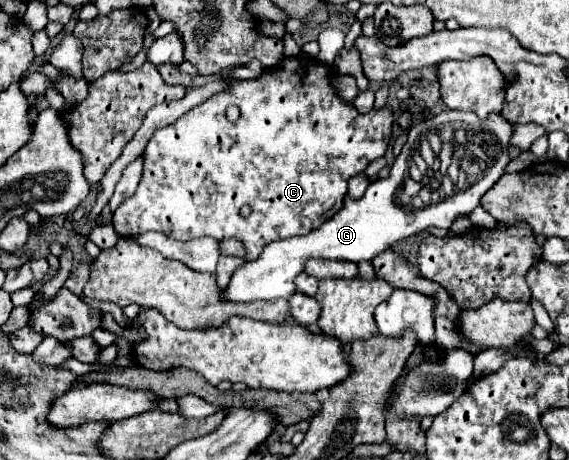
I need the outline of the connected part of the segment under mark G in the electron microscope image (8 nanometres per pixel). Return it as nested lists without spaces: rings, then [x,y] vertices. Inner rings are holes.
[[[446,109],[440,114],[434,116],[431,120],[421,121],[421,123],[413,123],[411,127],[409,127],[409,137],[407,137],[407,143],[403,145],[403,149],[401,149],[401,153],[399,153],[399,157],[395,159],[395,163],[391,167],[390,173],[388,177],[385,179],[377,179],[377,181],[373,181],[369,187],[367,187],[367,191],[365,191],[365,195],[361,197],[361,199],[351,199],[351,197],[345,197],[345,203],[343,203],[343,207],[341,207],[341,211],[337,213],[337,215],[333,215],[329,221],[325,221],[319,229],[315,229],[315,231],[311,231],[309,235],[303,235],[303,237],[289,237],[289,239],[285,239],[285,241],[277,241],[277,243],[273,243],[273,245],[267,245],[265,249],[263,249],[263,253],[257,257],[257,259],[253,259],[253,261],[245,261],[241,267],[237,267],[235,269],[235,273],[231,275],[231,279],[229,279],[229,283],[227,283],[227,287],[225,289],[221,289],[221,299],[223,301],[233,301],[233,303],[247,303],[247,301],[255,301],[255,299],[279,299],[279,297],[283,297],[283,299],[289,299],[293,293],[295,293],[295,285],[293,285],[293,277],[297,277],[301,271],[303,271],[303,265],[305,265],[305,261],[307,259],[313,259],[313,257],[321,257],[321,259],[345,259],[345,261],[353,261],[353,263],[359,263],[359,261],[371,261],[373,257],[377,257],[379,253],[383,253],[385,249],[389,249],[393,243],[397,243],[397,241],[401,241],[401,239],[405,239],[405,237],[409,237],[409,235],[415,235],[415,233],[421,233],[421,231],[425,231],[425,229],[429,229],[429,227],[445,227],[445,229],[449,229],[451,225],[453,225],[453,221],[457,221],[459,217],[465,217],[465,215],[469,215],[477,205],[479,205],[479,199],[483,197],[483,193],[487,193],[495,183],[497,183],[497,179],[505,173],[505,167],[507,167],[507,163],[511,161],[511,157],[509,157],[509,141],[511,141],[511,135],[513,135],[513,125],[509,123],[509,121],[505,121],[501,115],[497,115],[497,113],[489,113],[489,117],[487,117],[487,121],[485,121],[485,129],[491,133],[491,135],[495,135],[495,139],[497,139],[497,151],[495,151],[495,161],[491,161],[489,165],[487,165],[487,169],[485,169],[485,173],[483,173],[483,177],[477,181],[477,183],[473,183],[471,187],[467,187],[467,189],[453,189],[453,193],[451,195],[439,195],[435,189],[429,189],[429,187],[425,187],[425,189],[421,189],[417,195],[405,195],[405,187],[403,187],[403,183],[405,183],[405,177],[407,177],[408,165],[409,165],[409,157],[413,157],[413,147],[417,145],[417,141],[421,139],[421,135],[427,131],[427,129],[431,127],[439,127],[443,123],[449,123],[453,121],[453,119],[463,119],[463,117],[467,117],[467,115],[471,115],[473,113],[473,117],[477,117],[474,112],[471,111],[463,111],[463,110],[450,110]]]

